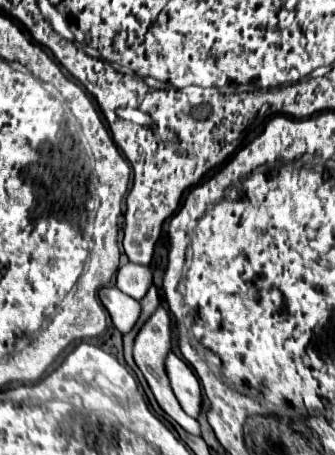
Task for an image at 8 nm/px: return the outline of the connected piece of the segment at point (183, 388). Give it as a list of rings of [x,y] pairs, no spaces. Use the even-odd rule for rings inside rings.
[[[170,353],[166,359],[166,373],[168,373],[170,385],[174,389],[174,395],[180,401],[182,409],[190,417],[196,419],[200,415],[200,407],[202,407],[202,393],[200,393],[198,377],[190,369],[190,365],[184,363],[182,359],[178,359],[174,353]]]

